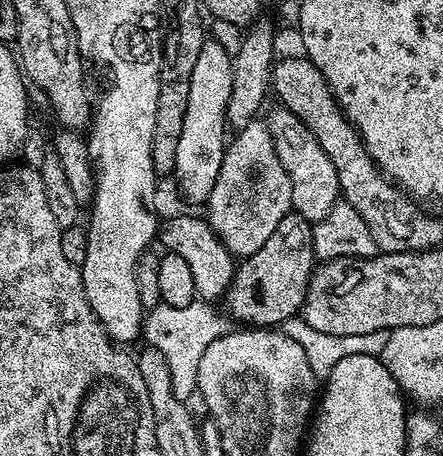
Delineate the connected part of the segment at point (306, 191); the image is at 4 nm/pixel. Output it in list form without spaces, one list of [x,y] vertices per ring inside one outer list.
[[[273,106],[273,111],[266,116],[270,129],[270,137],[274,140],[274,149],[278,161],[282,161],[282,169],[286,169],[286,177],[290,177],[290,193],[292,194],[292,211],[306,217],[306,221],[316,224],[334,209],[341,198],[338,185],[338,173],[334,169],[330,157],[322,153],[322,147],[308,129],[298,121],[296,115],[282,106]]]

